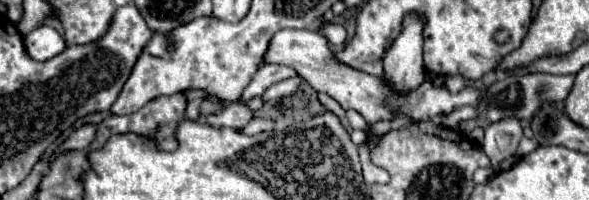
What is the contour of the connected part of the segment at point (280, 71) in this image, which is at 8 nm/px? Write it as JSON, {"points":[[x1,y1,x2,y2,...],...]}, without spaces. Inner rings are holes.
{"points":[[263,63,261,69,255,73,255,77,251,79,251,83,245,87,243,91,243,101,249,101,257,95,263,95,271,85,283,81,283,79,289,79,297,75,295,69,287,67,287,65,273,65,273,63]]}

